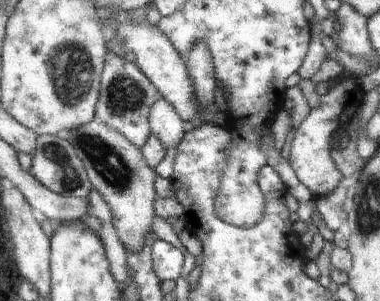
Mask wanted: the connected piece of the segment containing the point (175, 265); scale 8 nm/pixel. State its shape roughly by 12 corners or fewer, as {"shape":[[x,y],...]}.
{"shape":[[166,241],[150,245],[160,282],[180,277],[184,253]]}

